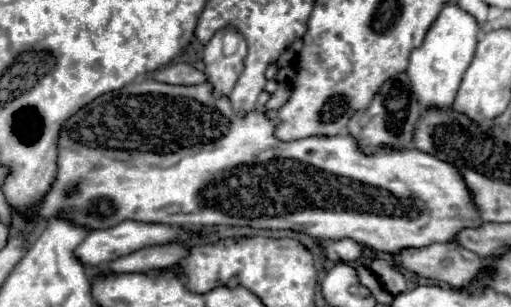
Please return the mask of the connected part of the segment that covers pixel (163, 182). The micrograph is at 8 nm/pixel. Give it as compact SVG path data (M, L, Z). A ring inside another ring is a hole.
M151 78L131 82L123 86L121 90L103 94L95 98L91 104L83 106L75 116L67 118L63 122L63 128L57 138L57 176L43 200L25 212L25 220L31 224L47 222L51 216L63 216L63 220L75 220L81 228L87 230L99 230L99 228L111 228L123 220L137 220L145 224L169 224L169 226L183 226L183 224L197 224L197 226L253 226L253 228L291 228L295 232L305 232L309 236L315 236L319 240L343 240L351 238L363 246L369 246L371 250L379 254L395 254L399 248L425 248L431 244L445 244L455 242L451 236L459 232L459 228L475 228L475 224L483 224L479 220L479 212L475 212L475 204L471 204L471 196L467 196L467 184L463 184L463 176L451 168L451 164L443 164L443 160L435 160L435 156L427 156L427 152L419 152L417 148L409 150L381 150L373 156L365 156L357 142L349 134L341 136L313 136L307 140L295 140L295 142L281 142L273 136L273 124L267 120L263 112L251 112L245 120L237 118L231 110L229 98L213 98L211 86L207 82L197 86L171 86L161 84Z

